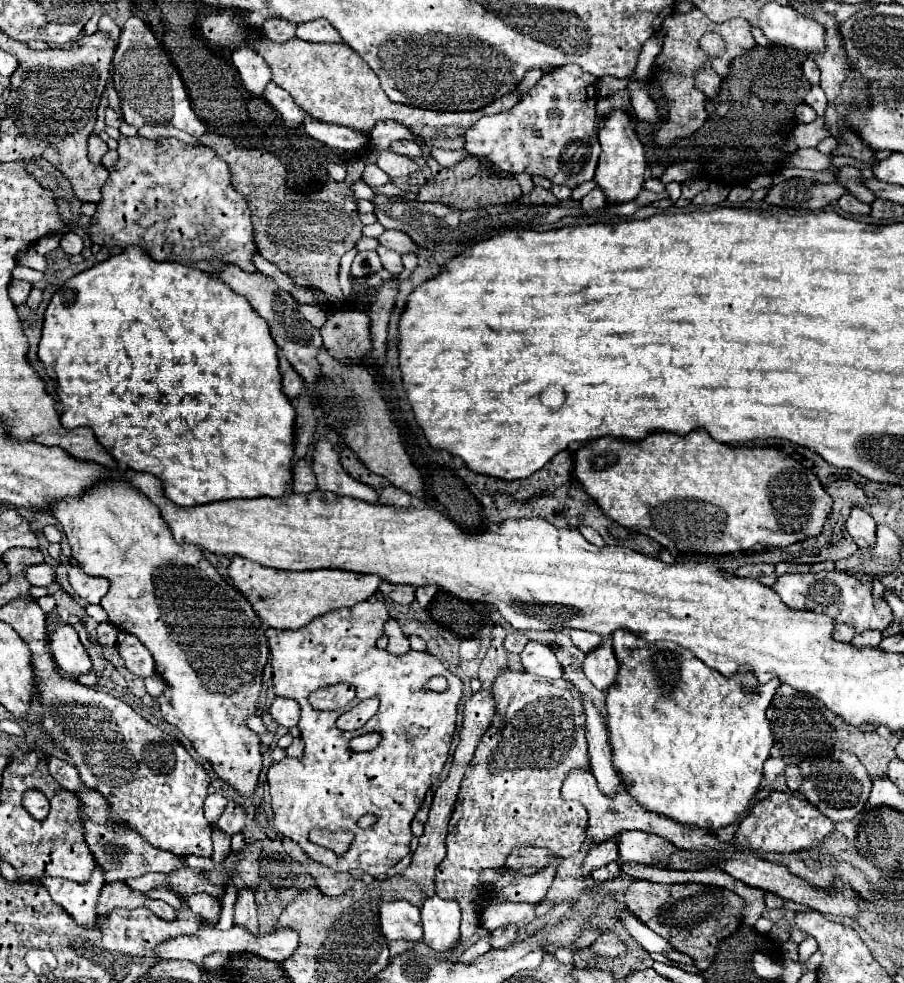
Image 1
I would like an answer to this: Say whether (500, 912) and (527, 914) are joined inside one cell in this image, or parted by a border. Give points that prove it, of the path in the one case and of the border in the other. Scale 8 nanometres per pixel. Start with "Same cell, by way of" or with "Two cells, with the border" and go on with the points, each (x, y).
Same cell, by way of (515, 910)

